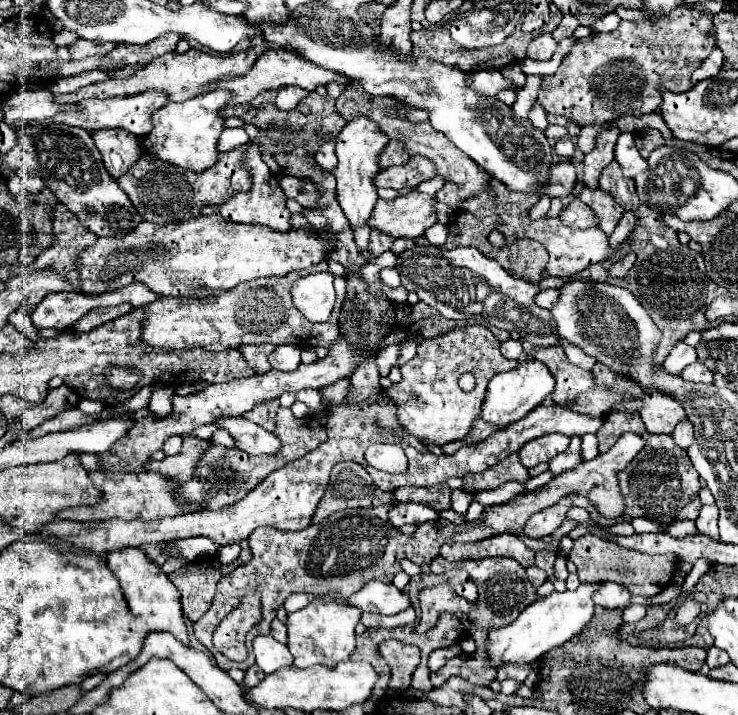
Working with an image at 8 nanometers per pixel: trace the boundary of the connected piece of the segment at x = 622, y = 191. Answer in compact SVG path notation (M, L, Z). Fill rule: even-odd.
M611 162L609 168L605 168L605 172L601 174L599 186L607 194L611 194L613 200L623 210L631 210L637 216L637 226L629 238L629 250L637 254L637 262L625 278L613 280L613 284L619 284L629 292L633 292L633 296L639 300L643 308L647 308L649 316L661 330L663 334L661 348L653 352L653 366L659 368L665 356L671 352L673 344L683 340L693 330L701 332L711 328L711 322L707 322L705 318L705 308L707 308L707 302L713 300L717 292L721 292L721 286L713 284L705 276L705 262L701 254L693 252L689 246L683 246L677 240L675 232L665 232L663 214L639 202L635 194L635 182L623 176L617 162Z

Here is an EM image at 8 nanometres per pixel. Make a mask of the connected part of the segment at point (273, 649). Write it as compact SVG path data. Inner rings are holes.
M257 636L253 640L253 654L255 654L255 664L265 674L291 666L291 662L293 662L289 648L271 636Z

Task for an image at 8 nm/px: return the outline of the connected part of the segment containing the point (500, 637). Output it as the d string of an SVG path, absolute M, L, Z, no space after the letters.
M579 584L579 588L573 592L571 590L567 590L563 594L553 592L545 600L529 604L517 616L517 620L511 622L509 626L489 630L489 636L487 636L489 664L497 670L507 664L531 664L531 662L539 660L551 648L557 648L557 646L565 644L567 640L571 640L573 636L577 636L585 628L585 624L593 618L591 596L599 586L601 584Z

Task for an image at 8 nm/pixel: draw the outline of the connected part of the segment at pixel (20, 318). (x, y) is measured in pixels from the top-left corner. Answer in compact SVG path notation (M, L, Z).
M17 310L13 316L9 316L9 322L11 322L21 334L25 334L31 342L37 342L37 340L39 340L39 332L31 326L33 322L31 322L31 318L29 318L23 310Z

